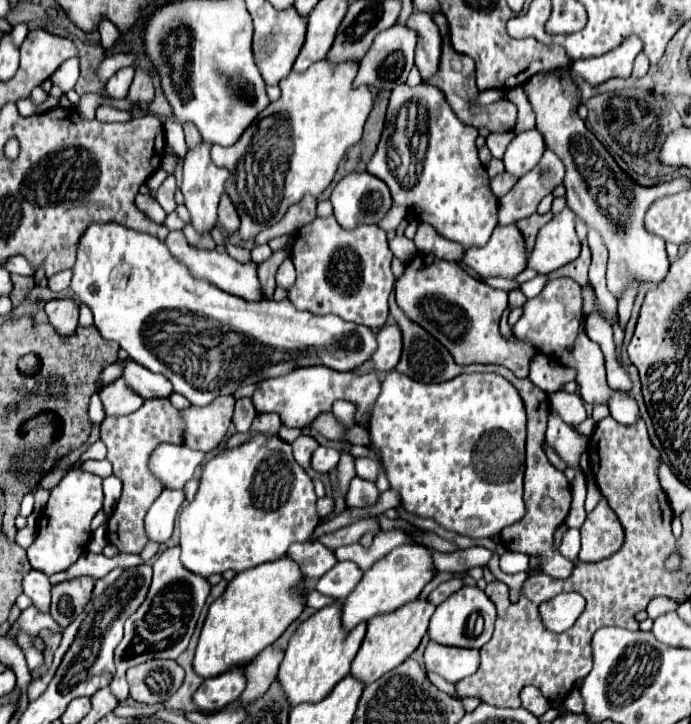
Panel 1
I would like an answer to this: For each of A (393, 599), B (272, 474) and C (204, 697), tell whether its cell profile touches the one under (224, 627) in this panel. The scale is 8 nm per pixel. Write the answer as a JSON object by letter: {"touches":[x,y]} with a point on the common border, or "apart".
{"A":"apart","B":{"touches":[262,564]},"C":{"touches":[224,672]}}

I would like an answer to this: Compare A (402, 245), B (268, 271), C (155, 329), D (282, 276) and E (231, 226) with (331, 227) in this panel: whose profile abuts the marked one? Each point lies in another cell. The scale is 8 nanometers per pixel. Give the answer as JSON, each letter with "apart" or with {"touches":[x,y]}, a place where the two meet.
{"A":{"touches":[389,248]},"B":{"touches":[290,250]},"C":{"touches":[328,314]},"D":{"touches":[295,273]},"E":"apart"}

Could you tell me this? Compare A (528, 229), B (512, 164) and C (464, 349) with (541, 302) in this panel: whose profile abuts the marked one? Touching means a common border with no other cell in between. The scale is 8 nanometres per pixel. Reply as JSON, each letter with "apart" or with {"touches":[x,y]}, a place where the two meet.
{"A":"apart","B":"apart","C":{"touches":[530,342]}}

